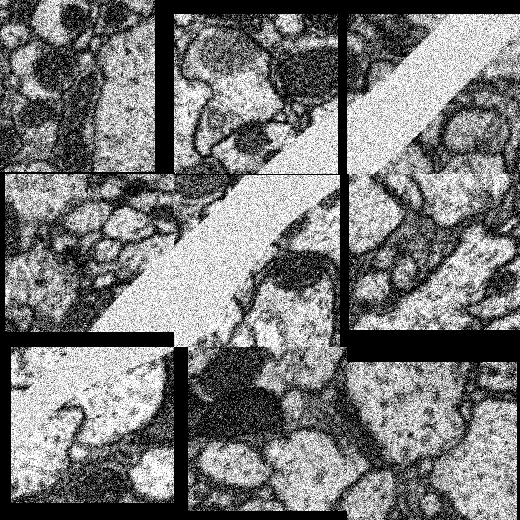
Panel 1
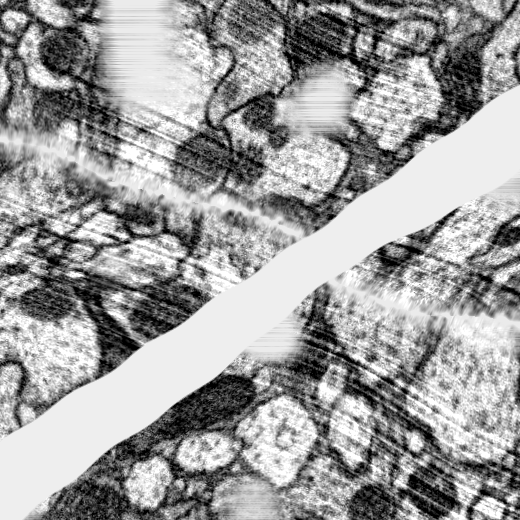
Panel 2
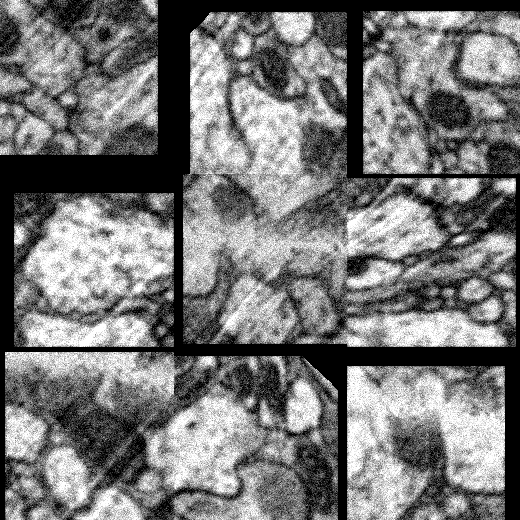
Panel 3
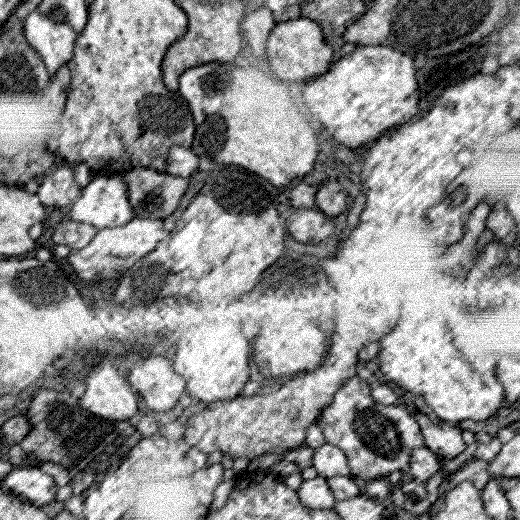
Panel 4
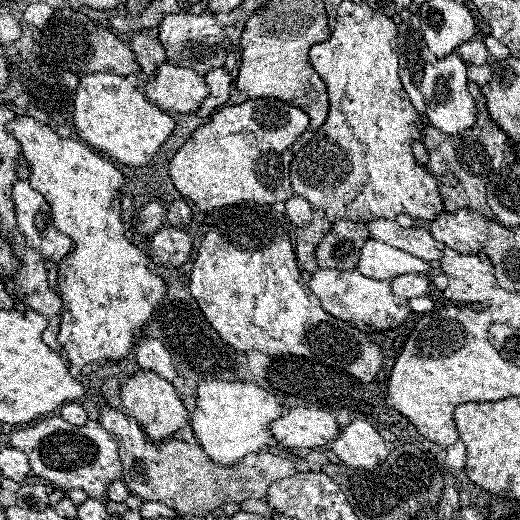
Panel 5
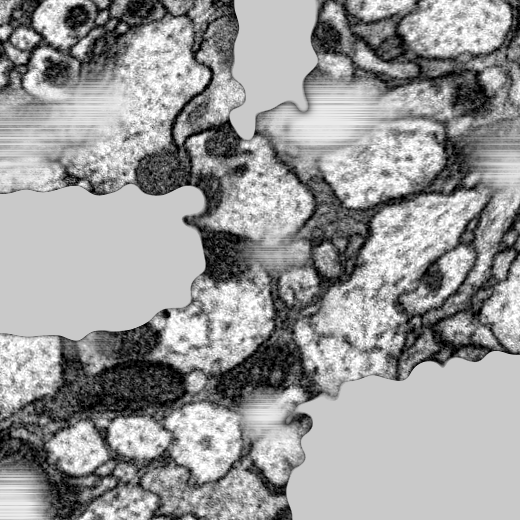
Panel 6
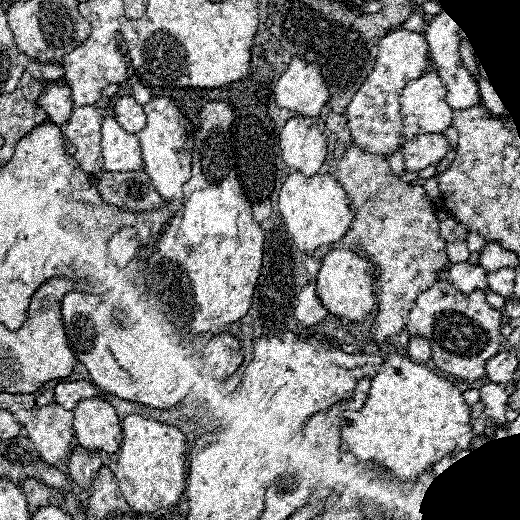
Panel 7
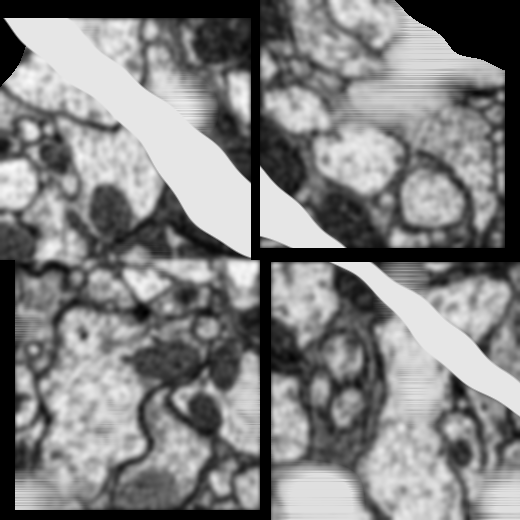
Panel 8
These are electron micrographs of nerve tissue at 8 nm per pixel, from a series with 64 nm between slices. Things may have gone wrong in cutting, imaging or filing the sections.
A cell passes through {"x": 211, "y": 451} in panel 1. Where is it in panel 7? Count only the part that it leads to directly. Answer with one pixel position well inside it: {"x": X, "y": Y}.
{"x": 303, "y": 147}

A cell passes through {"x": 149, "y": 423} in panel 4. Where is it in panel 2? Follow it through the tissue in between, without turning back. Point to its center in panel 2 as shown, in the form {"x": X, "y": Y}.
{"x": 195, "y": 487}

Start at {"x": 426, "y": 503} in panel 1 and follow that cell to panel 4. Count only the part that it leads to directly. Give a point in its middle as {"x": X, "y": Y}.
{"x": 382, "y": 395}

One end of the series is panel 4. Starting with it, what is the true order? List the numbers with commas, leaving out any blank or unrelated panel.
4, 8, 7, 5, 6, 3, 2, 1

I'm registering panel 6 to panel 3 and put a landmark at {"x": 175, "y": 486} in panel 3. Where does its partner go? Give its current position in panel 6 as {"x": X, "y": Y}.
{"x": 169, "y": 121}

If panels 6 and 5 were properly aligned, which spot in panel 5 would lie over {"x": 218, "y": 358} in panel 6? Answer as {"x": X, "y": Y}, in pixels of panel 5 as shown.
{"x": 238, "y": 332}

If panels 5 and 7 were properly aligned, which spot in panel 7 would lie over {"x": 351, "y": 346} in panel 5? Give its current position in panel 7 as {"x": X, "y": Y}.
{"x": 210, "y": 137}

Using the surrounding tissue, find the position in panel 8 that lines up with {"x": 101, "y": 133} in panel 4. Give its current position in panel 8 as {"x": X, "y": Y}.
{"x": 112, "y": 334}

